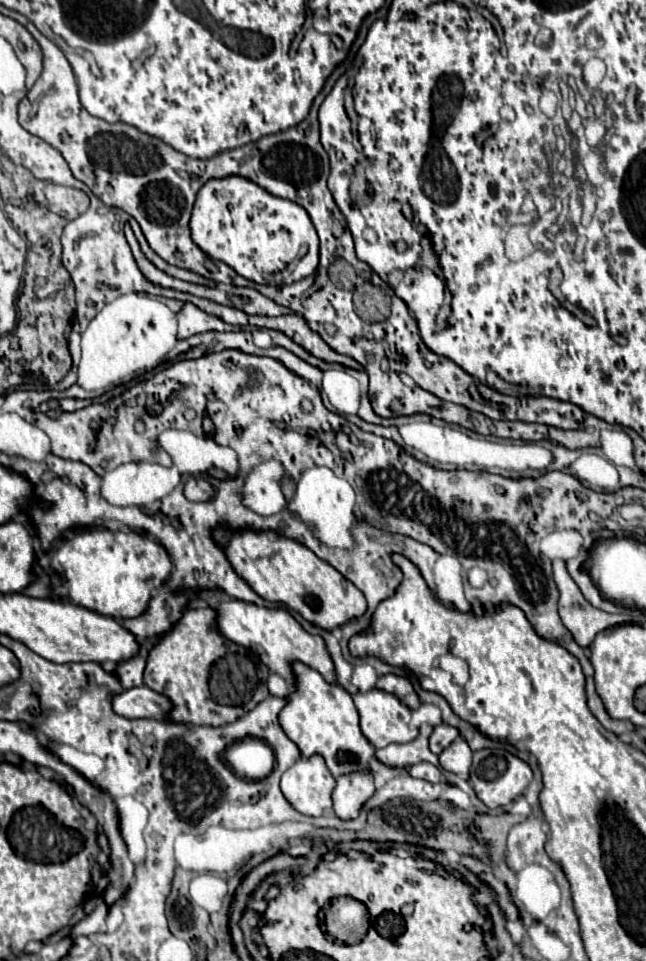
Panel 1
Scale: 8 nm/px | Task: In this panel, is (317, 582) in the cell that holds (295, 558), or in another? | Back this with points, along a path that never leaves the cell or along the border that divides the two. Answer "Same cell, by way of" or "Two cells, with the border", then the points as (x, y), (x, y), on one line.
Same cell, by way of (303, 572)

